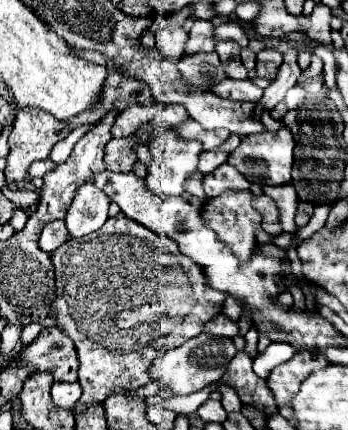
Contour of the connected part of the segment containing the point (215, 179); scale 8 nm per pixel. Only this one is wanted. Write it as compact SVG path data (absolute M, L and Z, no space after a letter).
M221 164L221 168L217 168L205 176L203 188L209 198L217 198L225 192L251 190L251 184L245 180L245 176L241 176L237 172L237 168L233 168L231 164Z

